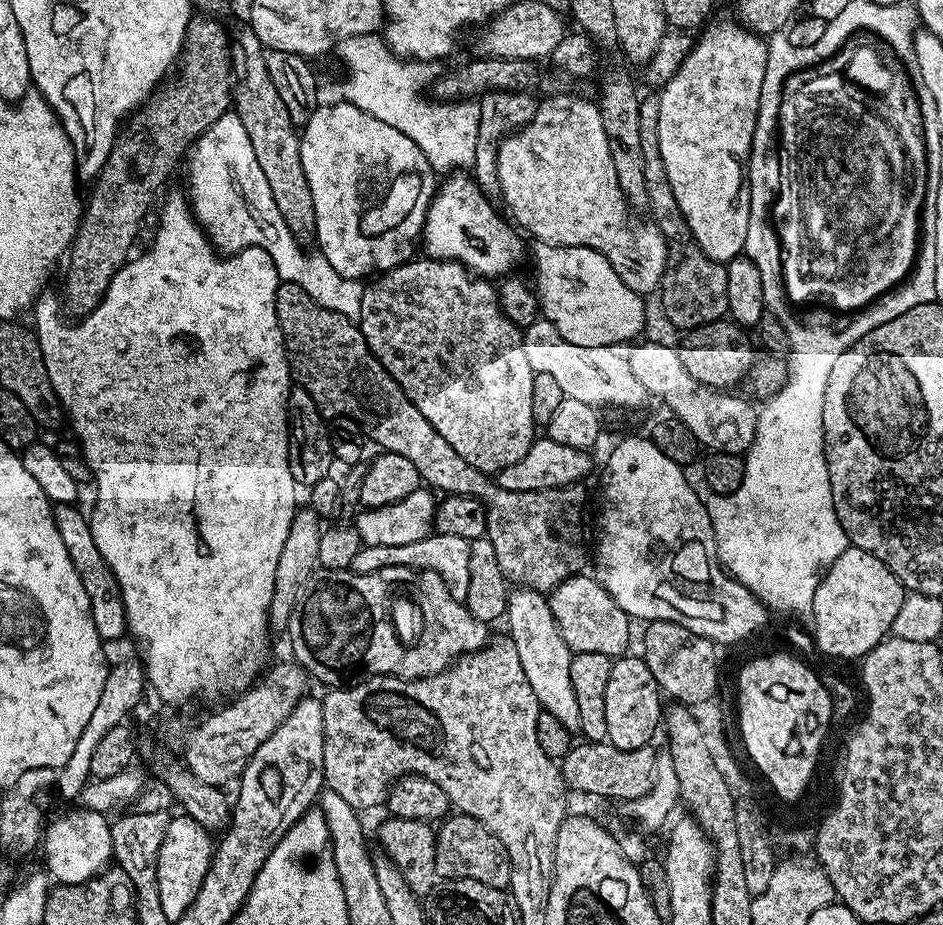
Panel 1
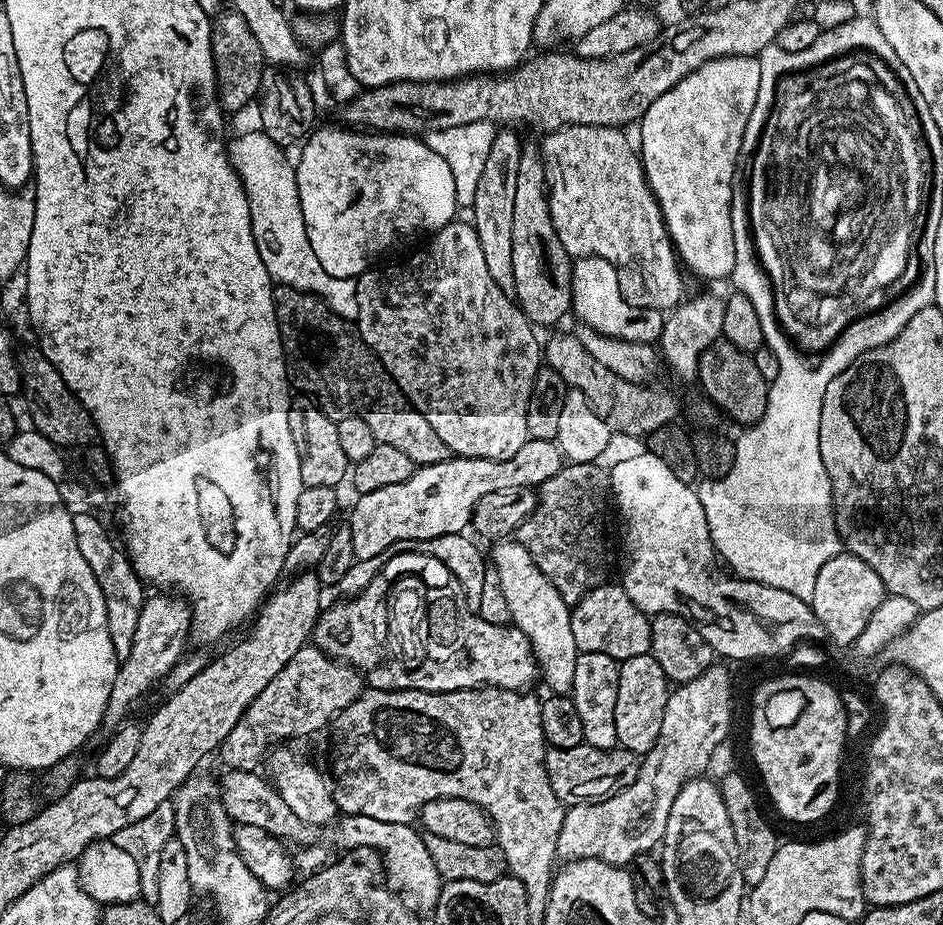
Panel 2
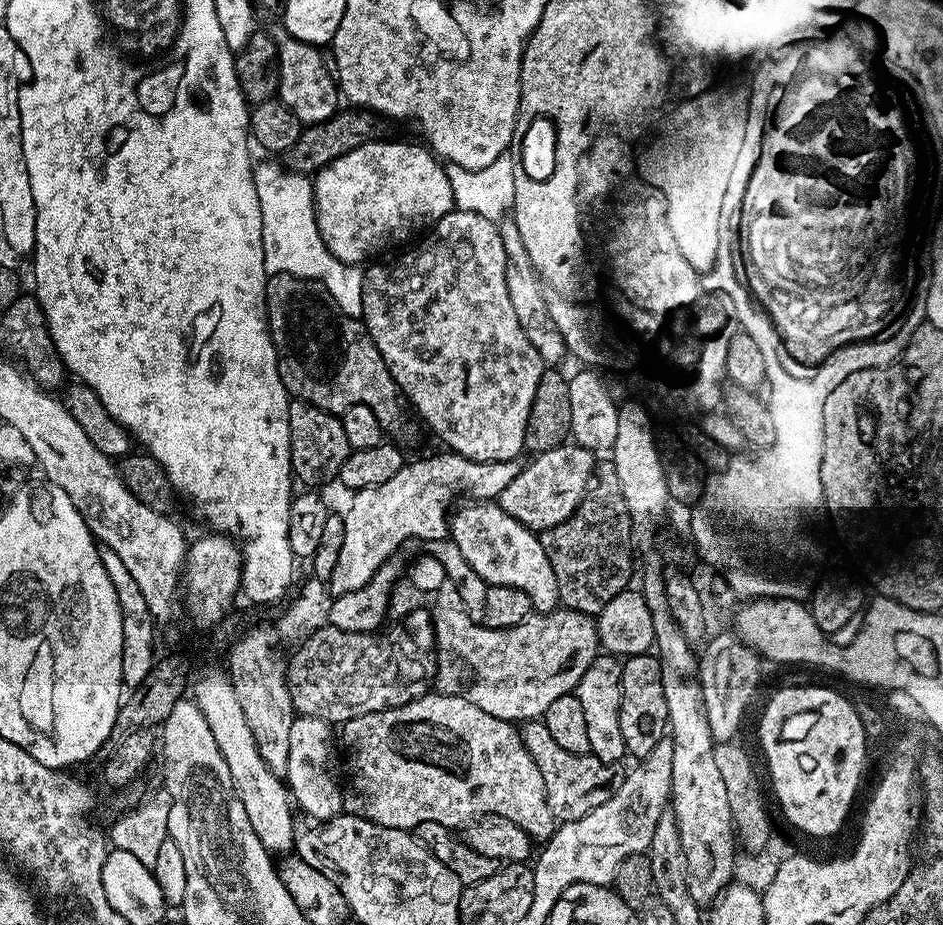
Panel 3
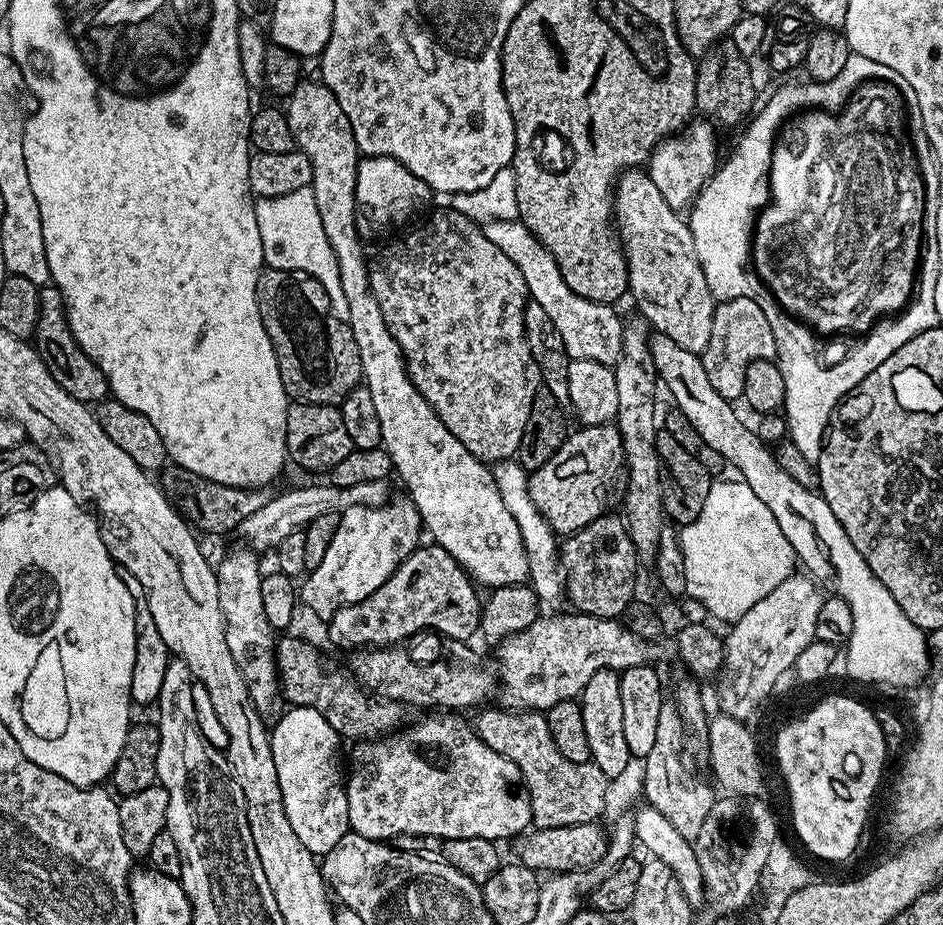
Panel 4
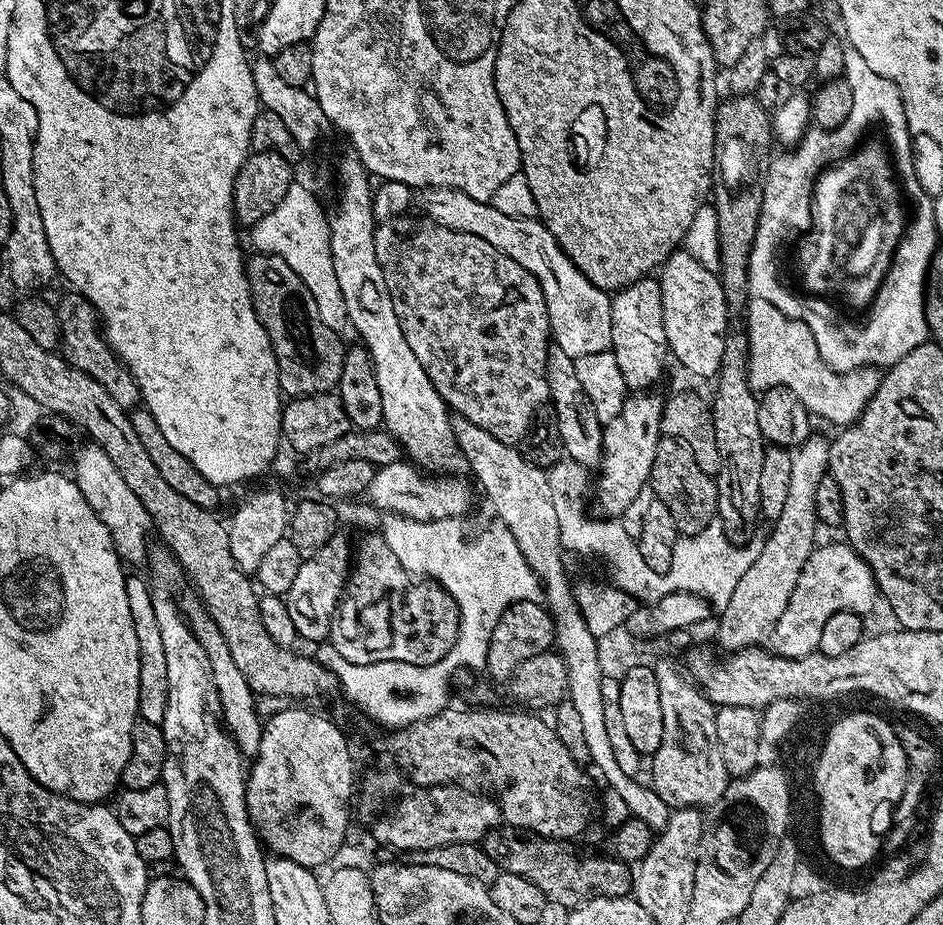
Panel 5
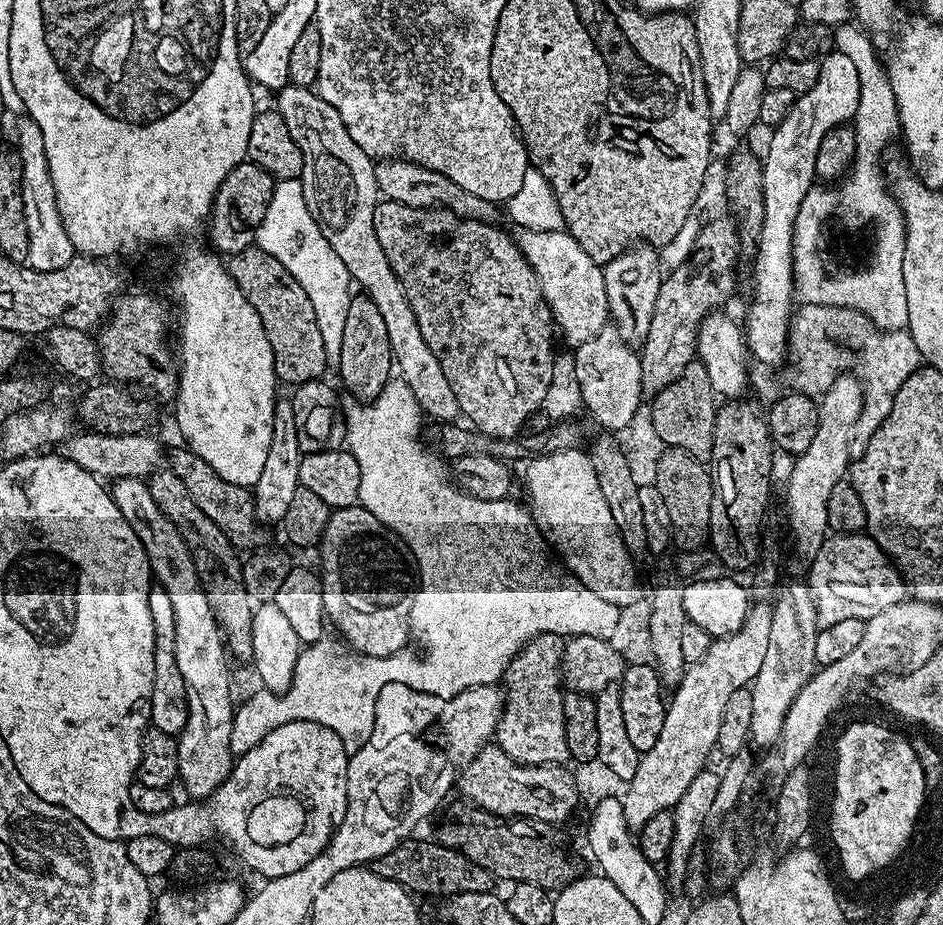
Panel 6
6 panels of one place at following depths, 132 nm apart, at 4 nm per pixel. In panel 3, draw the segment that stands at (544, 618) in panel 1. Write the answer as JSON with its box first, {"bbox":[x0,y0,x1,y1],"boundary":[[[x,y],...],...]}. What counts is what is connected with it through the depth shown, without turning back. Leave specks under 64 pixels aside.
{"bbox":[450,502,560,613],"boundary":[[[468,502],[465,508],[458,508],[450,516],[450,538],[458,550],[462,550],[462,558],[474,566],[484,583],[514,586],[522,590],[537,613],[557,611],[560,604],[558,578],[554,578],[550,558],[546,558],[539,535],[510,518],[496,502]]]}

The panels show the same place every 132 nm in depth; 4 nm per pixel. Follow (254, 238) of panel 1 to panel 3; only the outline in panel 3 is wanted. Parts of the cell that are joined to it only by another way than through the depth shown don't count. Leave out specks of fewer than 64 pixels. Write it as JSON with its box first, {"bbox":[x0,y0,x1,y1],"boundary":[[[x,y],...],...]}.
{"bbox":[252,163,364,317],"boundary":[[[257,163],[252,169],[252,177],[262,214],[265,273],[285,272],[300,280],[313,281],[332,297],[333,302],[347,316],[362,317],[364,273],[357,265],[344,264],[328,252],[316,225],[312,200],[313,181],[307,175],[289,172],[283,163]]]}

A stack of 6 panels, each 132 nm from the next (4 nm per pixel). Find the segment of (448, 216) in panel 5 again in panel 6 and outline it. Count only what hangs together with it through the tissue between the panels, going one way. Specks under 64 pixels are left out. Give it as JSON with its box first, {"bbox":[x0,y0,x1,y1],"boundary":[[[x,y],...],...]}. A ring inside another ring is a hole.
{"bbox":[375,159,610,349],"boundary":[[[405,159],[379,161],[375,168],[377,191],[384,200],[393,200],[402,206],[415,208],[445,208],[448,212],[458,214],[467,220],[495,221],[497,205],[486,198],[478,198],[478,194],[470,194],[470,190],[462,190],[458,182],[450,182],[450,178],[427,169],[426,166],[416,165]],[[523,230],[515,237],[517,246],[520,248],[520,252],[526,258],[526,262],[530,262],[530,266],[534,270],[534,274],[540,280],[540,289],[542,294],[546,298],[548,303],[548,309],[552,311],[552,319],[555,327],[564,335],[565,345],[571,346],[573,349],[580,348],[582,342],[590,342],[590,338],[594,338],[594,334],[598,334],[602,329],[609,327],[610,317],[608,314],[608,303],[606,302],[606,282],[604,281],[604,270],[601,265],[594,262],[594,258],[590,258],[590,254],[586,254],[586,250],[582,250],[582,246],[578,246],[578,242],[574,242],[574,238],[566,230],[558,232],[539,232],[538,230]]]}

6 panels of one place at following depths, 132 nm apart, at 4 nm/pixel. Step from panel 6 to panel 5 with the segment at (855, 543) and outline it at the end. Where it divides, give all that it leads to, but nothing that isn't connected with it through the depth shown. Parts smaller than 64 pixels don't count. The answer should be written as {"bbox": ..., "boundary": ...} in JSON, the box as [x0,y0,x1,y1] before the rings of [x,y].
{"bbox":[770,544,878,660],"boundary":[[[823,544],[813,548],[810,558],[806,558],[806,566],[802,566],[802,574],[798,574],[794,594],[790,594],[786,608],[770,629],[770,648],[778,656],[793,660],[817,651],[822,626],[826,626],[826,618],[830,618],[830,614],[868,614],[875,606],[876,600],[878,601],[876,580],[872,576],[870,566],[852,549],[851,544]]]}

